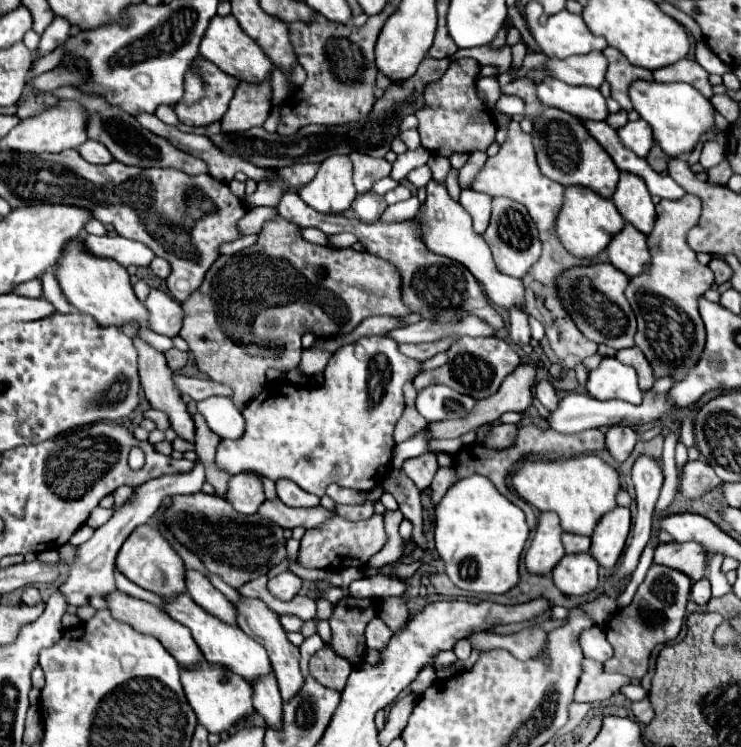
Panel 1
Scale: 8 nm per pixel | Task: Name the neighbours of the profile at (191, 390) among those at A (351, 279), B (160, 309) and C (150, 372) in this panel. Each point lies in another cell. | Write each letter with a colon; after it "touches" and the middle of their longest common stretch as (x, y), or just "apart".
A: touches (219, 383)
B: apart
C: touches (175, 385)

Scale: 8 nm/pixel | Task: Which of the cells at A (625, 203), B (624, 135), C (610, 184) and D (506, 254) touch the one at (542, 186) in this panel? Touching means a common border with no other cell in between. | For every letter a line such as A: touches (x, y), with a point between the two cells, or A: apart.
A: apart
B: apart
C: touches (539, 165)
D: touches (525, 208)

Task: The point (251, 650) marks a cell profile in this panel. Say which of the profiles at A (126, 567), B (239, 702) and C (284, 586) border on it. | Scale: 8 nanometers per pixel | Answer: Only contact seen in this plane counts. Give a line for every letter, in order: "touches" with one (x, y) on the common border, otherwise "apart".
A: touches (177, 595)
B: touches (229, 670)
C: apart

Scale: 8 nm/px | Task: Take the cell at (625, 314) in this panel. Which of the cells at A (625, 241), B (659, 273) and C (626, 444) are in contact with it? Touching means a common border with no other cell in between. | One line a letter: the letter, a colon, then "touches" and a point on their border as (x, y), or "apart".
A: touches (619, 269)
B: touches (632, 311)
C: apart

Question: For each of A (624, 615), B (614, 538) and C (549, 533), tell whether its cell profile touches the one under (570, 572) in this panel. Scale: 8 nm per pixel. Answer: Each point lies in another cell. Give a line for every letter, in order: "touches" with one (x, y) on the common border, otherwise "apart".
A: apart
B: touches (595, 559)
C: touches (557, 564)

